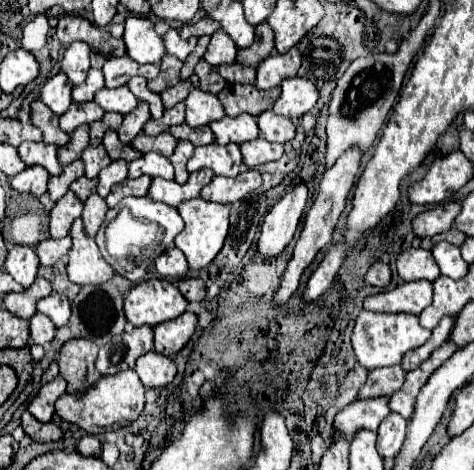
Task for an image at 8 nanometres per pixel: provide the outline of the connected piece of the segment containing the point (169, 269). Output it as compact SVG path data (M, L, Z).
M169 246L157 260L155 260L155 270L163 278L183 278L189 272L185 254L181 254L179 248Z

